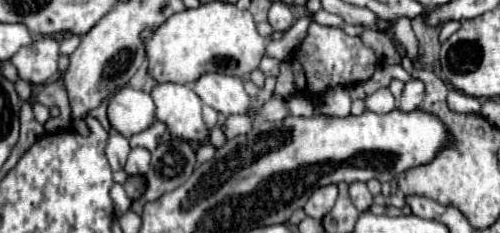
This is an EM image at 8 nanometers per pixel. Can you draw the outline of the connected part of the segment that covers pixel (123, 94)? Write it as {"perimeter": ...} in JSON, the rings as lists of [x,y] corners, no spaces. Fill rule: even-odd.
{"perimeter":[[[123,87],[111,99],[107,113],[109,113],[111,125],[127,139],[131,135],[137,135],[149,129],[157,121],[155,103],[151,95],[131,87]]]}

